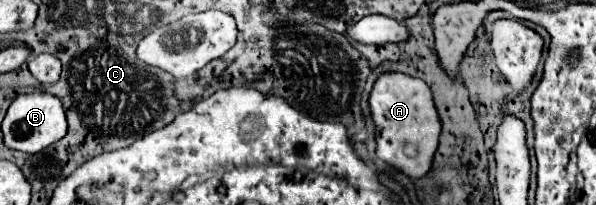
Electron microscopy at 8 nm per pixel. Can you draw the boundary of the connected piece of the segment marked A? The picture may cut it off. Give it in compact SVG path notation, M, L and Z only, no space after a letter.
M400 72L382 74L370 94L370 108L374 124L378 128L376 154L380 160L400 168L412 178L422 178L432 168L434 154L438 150L438 138L442 122L432 100L432 92L426 82Z

